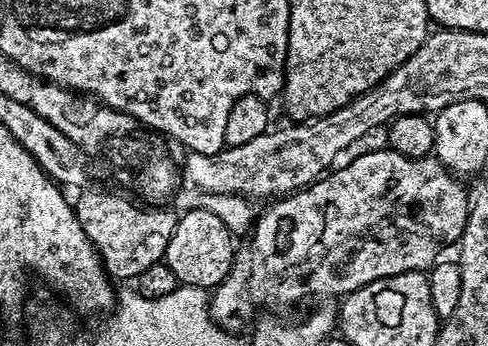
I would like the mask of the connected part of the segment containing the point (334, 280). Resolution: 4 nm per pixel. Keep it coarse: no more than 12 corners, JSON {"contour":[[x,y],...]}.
{"contour":[[365,152],[258,215],[209,315],[428,270],[471,196]]}

